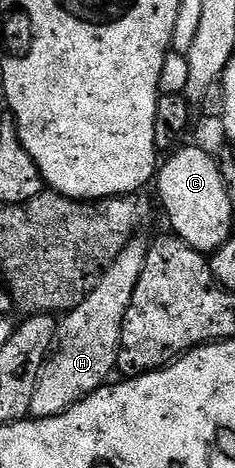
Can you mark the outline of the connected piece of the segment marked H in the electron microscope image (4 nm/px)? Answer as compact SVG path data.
M147 239L131 240L126 250L122 250L122 254L118 254L118 258L114 258L112 265L105 270L98 286L94 286L88 297L59 321L56 343L48 353L48 359L45 360L34 386L29 417L45 420L62 414L70 406L82 402L109 383L111 376L108 375L117 371L116 359L122 338L122 322L126 318L130 298L134 298L134 286L138 286L138 278L142 278L148 246Z

